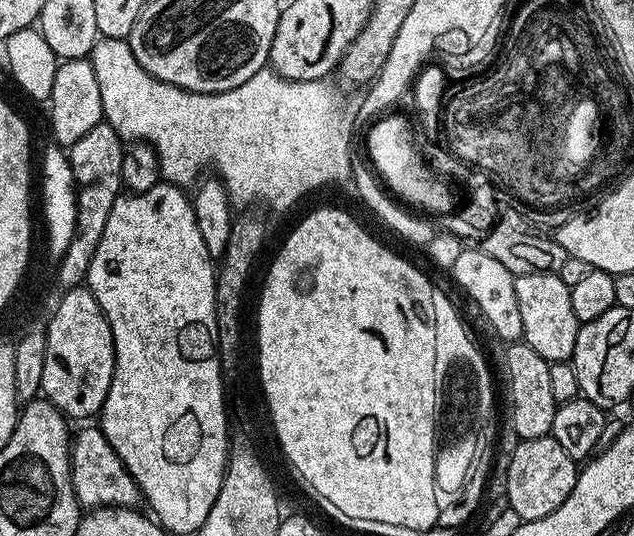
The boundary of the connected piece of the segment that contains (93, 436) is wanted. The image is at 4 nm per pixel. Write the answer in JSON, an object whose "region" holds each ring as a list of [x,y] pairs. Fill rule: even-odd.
{"region":[[[88,424],[80,435],[71,439],[72,444],[72,483],[76,499],[81,507],[96,510],[99,506],[126,506],[136,508],[141,505],[142,495],[134,476],[122,464],[118,452],[110,448],[110,440],[106,440],[99,425]]]}

